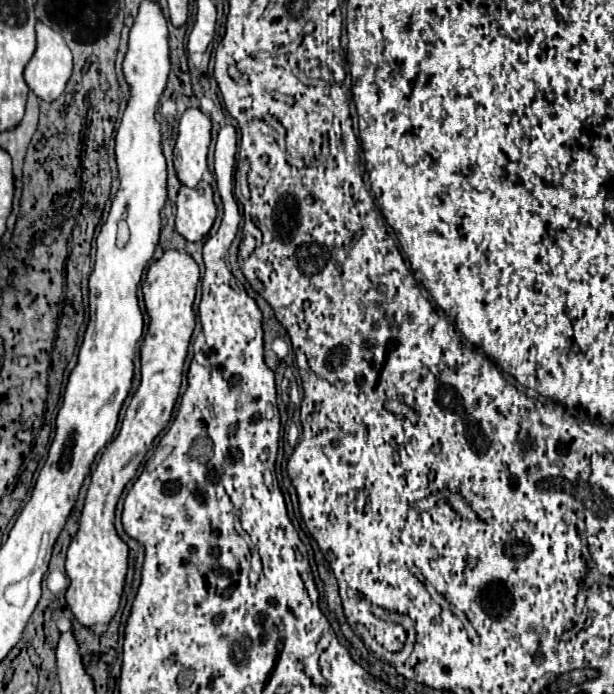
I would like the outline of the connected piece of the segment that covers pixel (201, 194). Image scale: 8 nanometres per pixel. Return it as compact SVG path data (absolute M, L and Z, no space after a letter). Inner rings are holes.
M204 180L194 188L182 186L178 190L176 230L188 242L198 242L210 232L216 220L216 204L212 196L212 186Z

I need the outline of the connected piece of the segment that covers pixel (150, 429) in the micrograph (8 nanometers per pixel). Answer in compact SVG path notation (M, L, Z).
M166 250L162 258L148 268L146 274L142 294L150 324L140 348L140 386L126 408L118 436L106 446L102 458L96 464L86 494L80 528L70 542L66 556L66 574L70 578L66 602L76 620L84 626L106 626L120 606L128 566L128 546L116 534L114 510L124 486L134 478L154 438L166 428L172 416L172 408L180 392L182 366L186 360L190 336L196 326L192 302L198 280L198 264L190 254L180 250Z

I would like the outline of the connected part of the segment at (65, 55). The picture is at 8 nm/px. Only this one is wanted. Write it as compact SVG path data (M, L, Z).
M36 22L38 48L26 64L24 80L28 88L46 102L56 100L72 74L72 52L64 38L42 22Z

